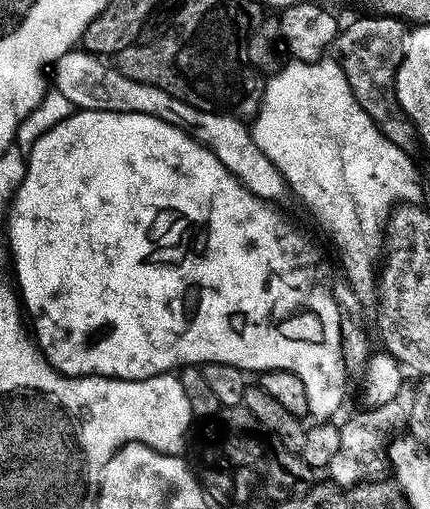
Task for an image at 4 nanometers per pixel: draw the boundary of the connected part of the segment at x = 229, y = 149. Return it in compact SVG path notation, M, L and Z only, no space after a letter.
M82 48L65 52L53 63L53 86L80 110L104 110L118 114L148 114L157 120L165 120L174 126L181 126L192 138L207 147L229 168L245 189L253 192L258 198L276 200L285 194L283 174L272 164L269 156L257 148L246 121L228 114L220 114L218 110L203 110L199 106L189 104L153 84L145 84L125 76L110 61L100 55L89 54Z

